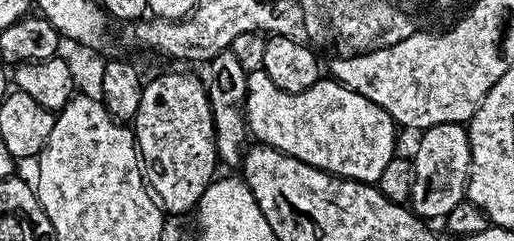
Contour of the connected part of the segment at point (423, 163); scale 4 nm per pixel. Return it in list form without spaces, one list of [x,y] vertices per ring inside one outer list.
[[[460,123],[440,124],[423,130],[417,137],[408,206],[419,219],[442,221],[466,199],[466,183],[470,180],[470,132]]]

